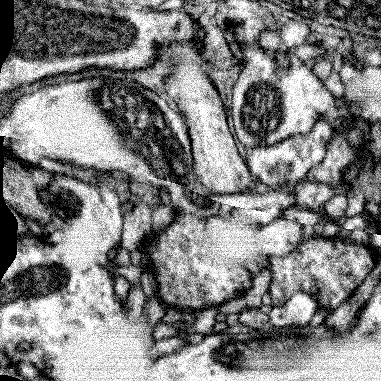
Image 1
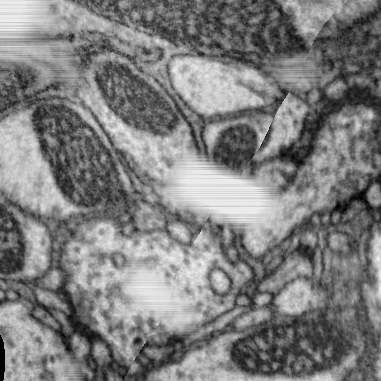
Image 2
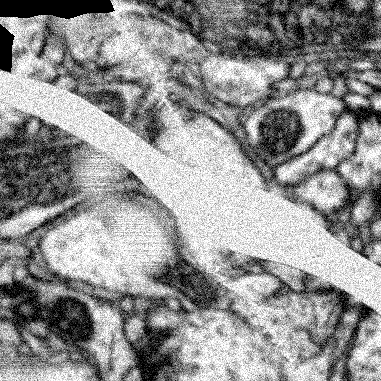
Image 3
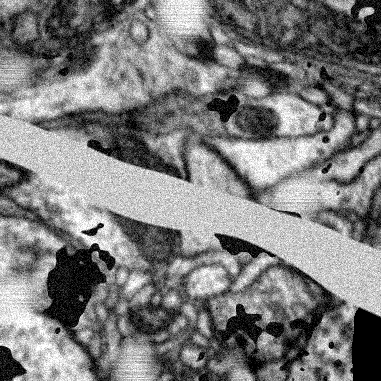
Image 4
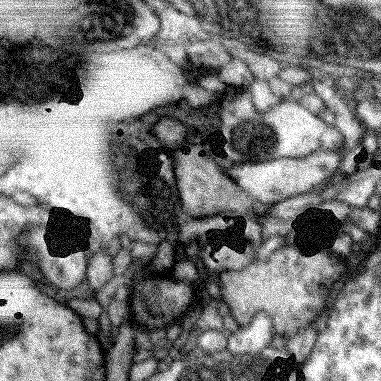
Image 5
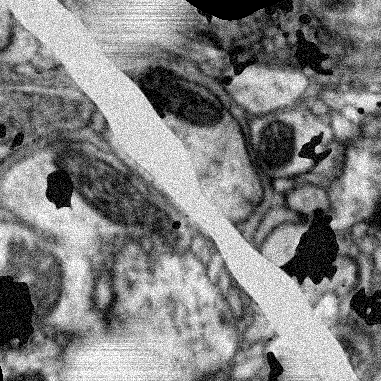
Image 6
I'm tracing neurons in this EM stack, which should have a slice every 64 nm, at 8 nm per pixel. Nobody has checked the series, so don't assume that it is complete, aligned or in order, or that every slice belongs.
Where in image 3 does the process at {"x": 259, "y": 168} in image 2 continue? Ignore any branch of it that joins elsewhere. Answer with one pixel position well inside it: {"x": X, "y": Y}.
{"x": 326, "y": 190}

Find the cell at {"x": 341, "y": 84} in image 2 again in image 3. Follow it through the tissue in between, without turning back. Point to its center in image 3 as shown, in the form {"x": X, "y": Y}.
{"x": 357, "y": 86}

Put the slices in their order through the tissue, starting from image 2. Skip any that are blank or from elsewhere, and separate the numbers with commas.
2, 6, 3, 1, 5, 4

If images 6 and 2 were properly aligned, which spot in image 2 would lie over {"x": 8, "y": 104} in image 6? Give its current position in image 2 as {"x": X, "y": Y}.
{"x": 0, "y": 70}

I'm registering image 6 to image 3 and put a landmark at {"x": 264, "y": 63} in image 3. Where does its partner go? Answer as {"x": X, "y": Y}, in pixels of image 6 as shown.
{"x": 280, "y": 72}

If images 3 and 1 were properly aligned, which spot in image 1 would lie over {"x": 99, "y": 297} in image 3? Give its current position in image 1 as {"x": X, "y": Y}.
{"x": 87, "y": 174}

